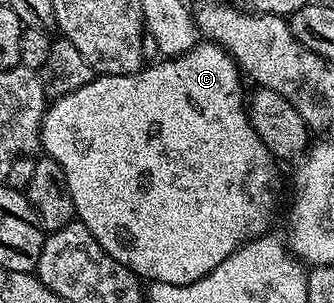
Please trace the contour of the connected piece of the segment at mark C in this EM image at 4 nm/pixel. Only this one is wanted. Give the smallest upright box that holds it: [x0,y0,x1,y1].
[40,41,278,285]

